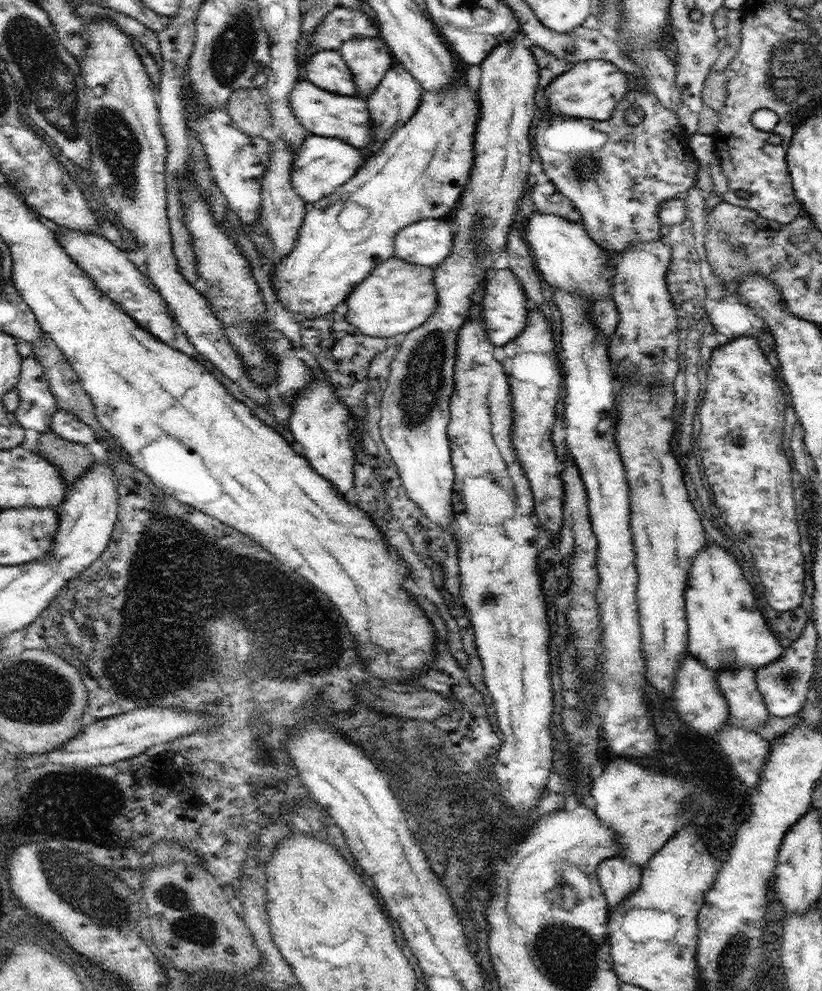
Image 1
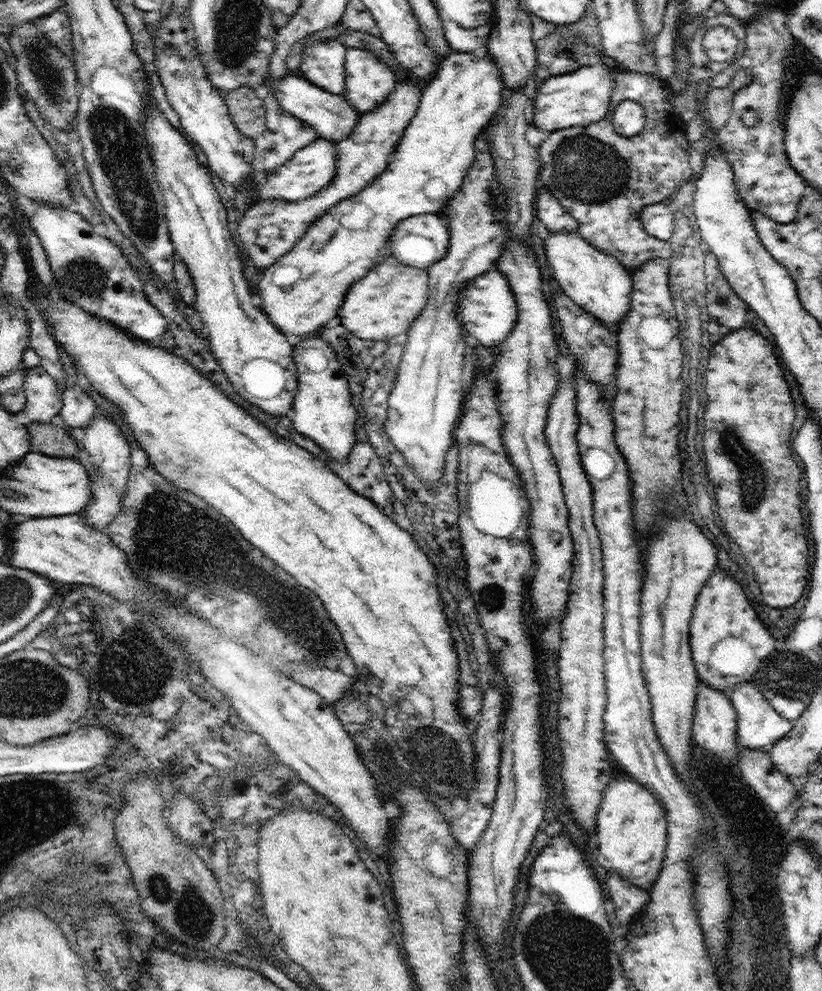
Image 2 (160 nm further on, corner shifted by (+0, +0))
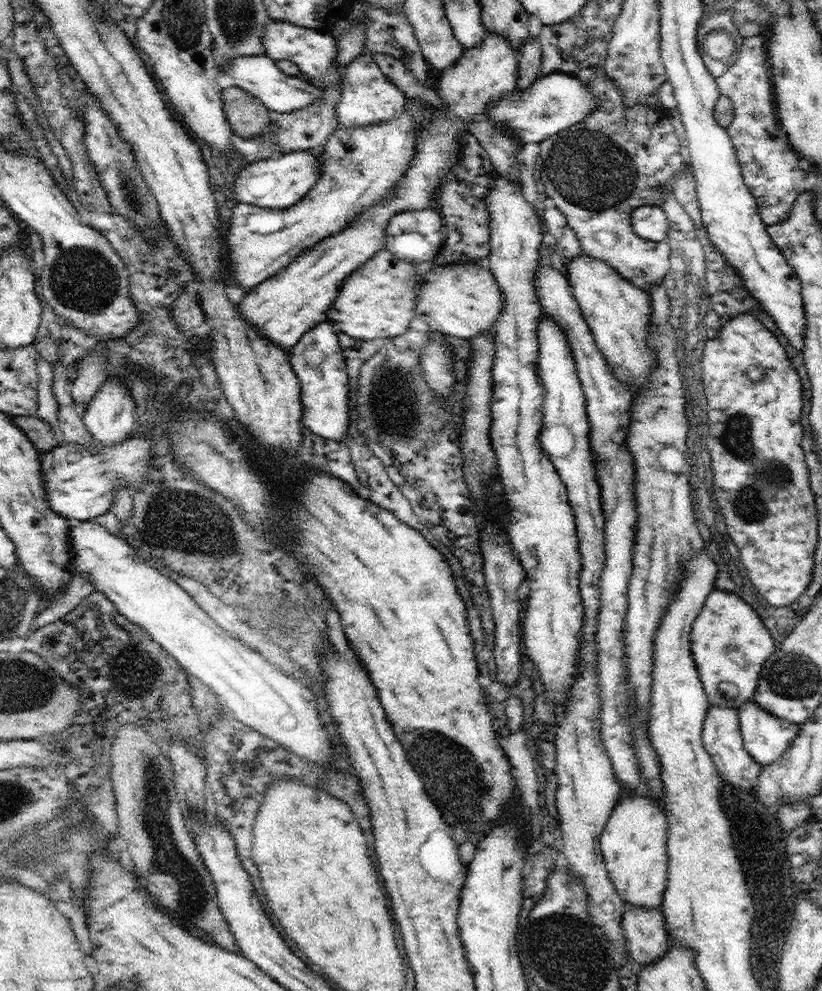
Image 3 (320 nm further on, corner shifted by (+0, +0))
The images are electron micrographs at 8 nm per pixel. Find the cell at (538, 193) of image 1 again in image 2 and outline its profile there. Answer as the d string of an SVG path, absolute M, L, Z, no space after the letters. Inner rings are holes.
M542 184L546 192L537 194L535 200L535 216L537 216L549 232L572 230L577 232L578 221L560 204L560 201Z

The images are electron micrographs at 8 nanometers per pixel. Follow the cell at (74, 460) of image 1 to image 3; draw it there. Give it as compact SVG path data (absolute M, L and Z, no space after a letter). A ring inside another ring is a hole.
M37 415L10 416L12 422L22 431L32 445L40 451L40 454L60 446L58 436L53 432L51 426Z

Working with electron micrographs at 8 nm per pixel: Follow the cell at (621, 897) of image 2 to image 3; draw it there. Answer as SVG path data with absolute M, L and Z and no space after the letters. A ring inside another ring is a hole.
M626 902L620 924L629 956L640 966L652 964L669 950L669 933L660 908L638 908Z

